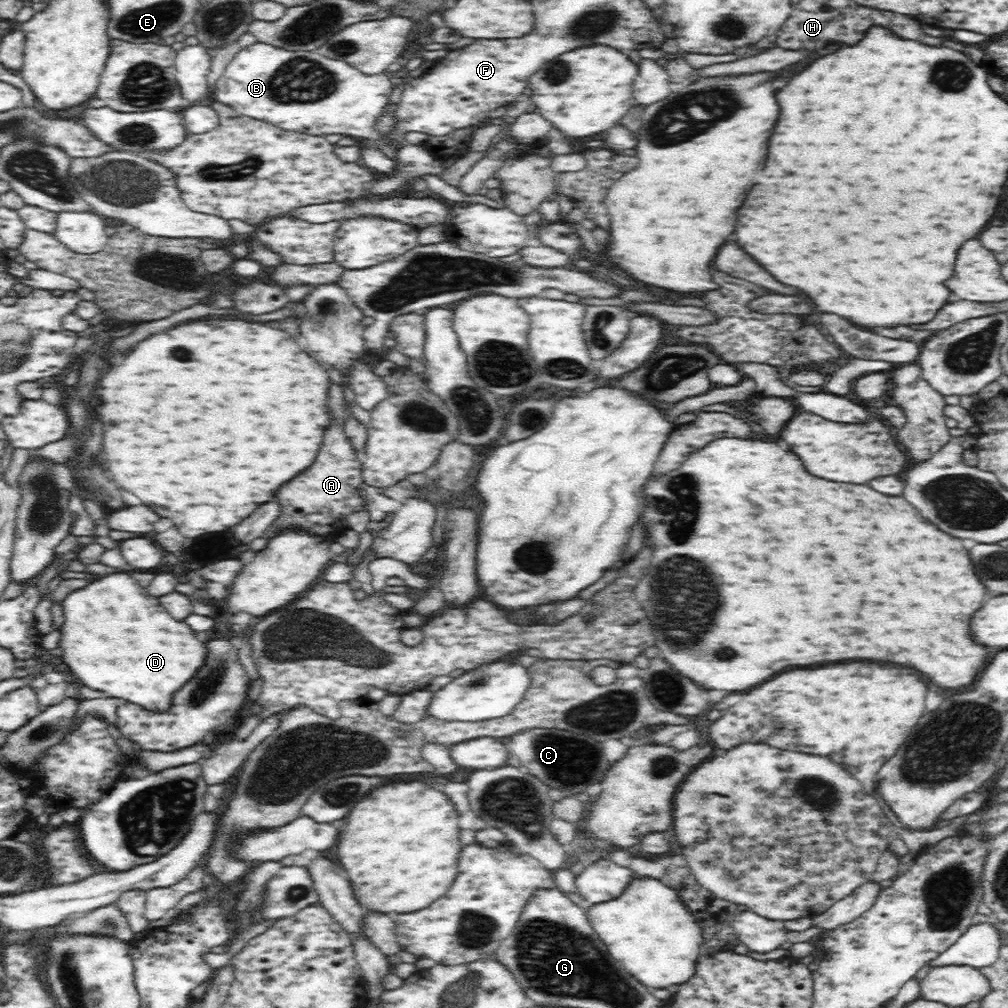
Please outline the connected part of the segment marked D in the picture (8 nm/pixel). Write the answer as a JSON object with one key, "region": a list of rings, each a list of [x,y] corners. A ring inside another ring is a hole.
{"region":[[[126,572],[108,574],[88,588],[69,593],[61,602],[61,607],[64,610],[59,641],[61,662],[74,672],[72,679],[80,686],[106,692],[108,698],[121,698],[150,712],[168,712],[176,692],[184,688],[184,684],[188,684],[188,680],[192,680],[206,664],[206,642],[202,642],[188,624],[176,622],[172,616],[168,616],[168,612],[160,608],[160,602],[148,596],[146,590],[140,588],[138,582]]]}

